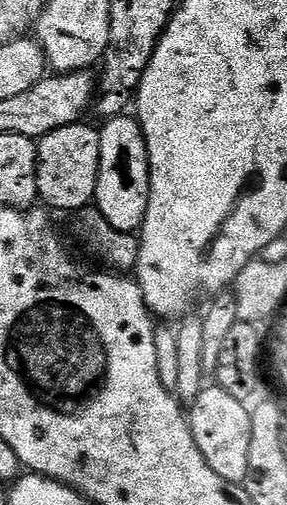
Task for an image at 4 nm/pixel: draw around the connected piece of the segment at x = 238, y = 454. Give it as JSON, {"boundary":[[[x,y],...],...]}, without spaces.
{"boundary":[[[204,387],[189,404],[189,423],[193,442],[201,450],[201,458],[209,462],[213,474],[221,474],[225,482],[242,485],[249,470],[249,438],[251,437],[251,414],[248,405],[233,398],[224,388]]]}

